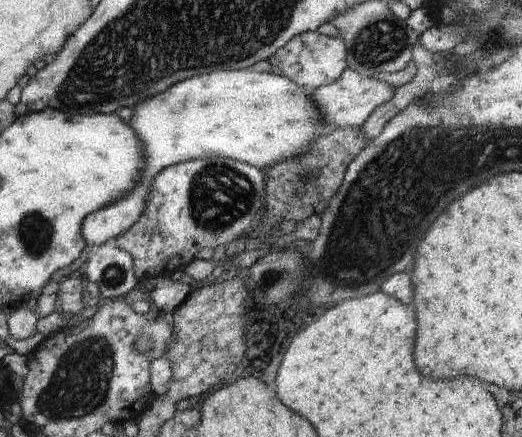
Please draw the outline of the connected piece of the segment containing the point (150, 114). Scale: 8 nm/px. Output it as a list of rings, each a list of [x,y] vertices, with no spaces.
[[[253,69],[217,71],[185,79],[135,105],[129,127],[133,127],[145,145],[145,171],[141,171],[141,179],[129,195],[85,217],[81,231],[86,245],[100,246],[133,227],[145,211],[145,199],[149,199],[153,179],[169,165],[221,157],[264,171],[271,167],[270,164],[277,165],[305,155],[316,136],[331,131],[323,123],[311,95],[305,93],[305,87],[299,87],[285,75],[255,73]]]

